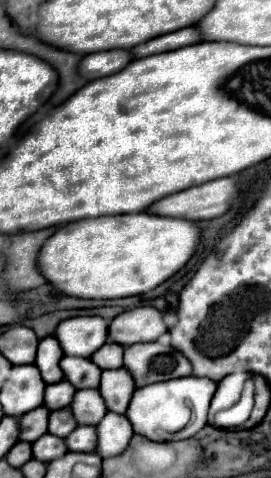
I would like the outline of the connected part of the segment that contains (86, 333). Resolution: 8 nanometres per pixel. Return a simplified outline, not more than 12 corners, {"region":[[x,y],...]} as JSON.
{"region":[[100,316],[58,324],[66,356],[90,358],[108,338]]}

